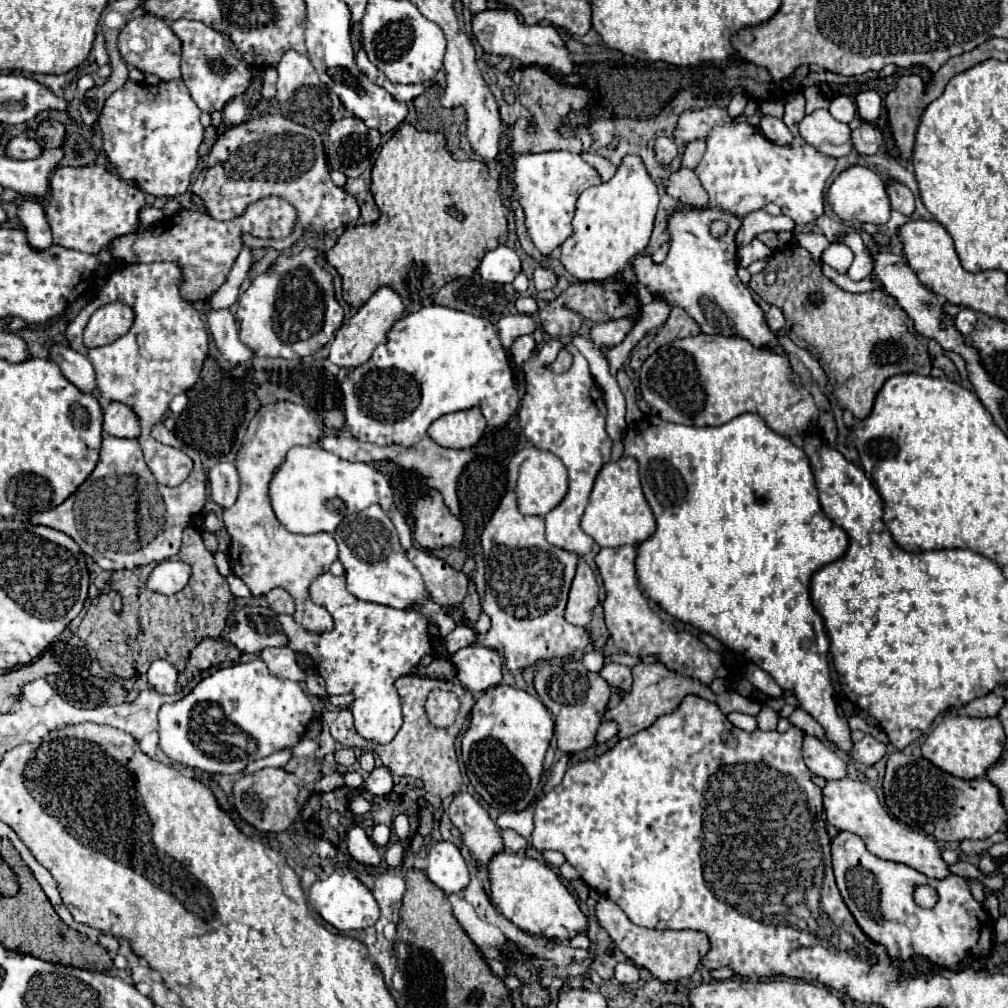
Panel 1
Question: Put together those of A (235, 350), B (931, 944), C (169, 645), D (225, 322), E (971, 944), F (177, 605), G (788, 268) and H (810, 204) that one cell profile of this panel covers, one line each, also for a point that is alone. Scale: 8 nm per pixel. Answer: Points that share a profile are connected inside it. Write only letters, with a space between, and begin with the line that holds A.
A D
B E
C F
G
H

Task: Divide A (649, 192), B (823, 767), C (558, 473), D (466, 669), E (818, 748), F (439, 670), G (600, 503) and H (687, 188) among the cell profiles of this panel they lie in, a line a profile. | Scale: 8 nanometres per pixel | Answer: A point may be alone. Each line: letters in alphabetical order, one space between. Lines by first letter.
A
B E
C
D
F
G
H

